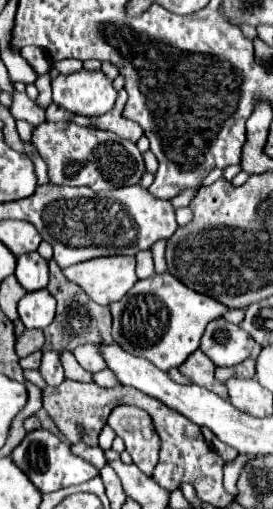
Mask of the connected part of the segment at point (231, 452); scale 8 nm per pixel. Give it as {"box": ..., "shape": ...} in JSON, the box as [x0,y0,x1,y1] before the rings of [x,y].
{"box":[200,428,238,462],"shape":[[[200,428],[202,430],[202,434],[204,434],[204,440],[224,458],[224,462],[230,462],[230,460],[234,460],[236,456],[238,456],[238,452],[234,450],[234,448],[230,448],[228,444],[224,444],[224,442],[220,442],[208,428]]]}

